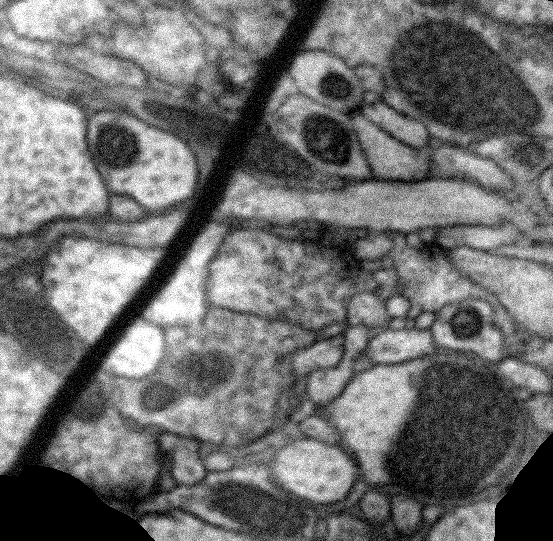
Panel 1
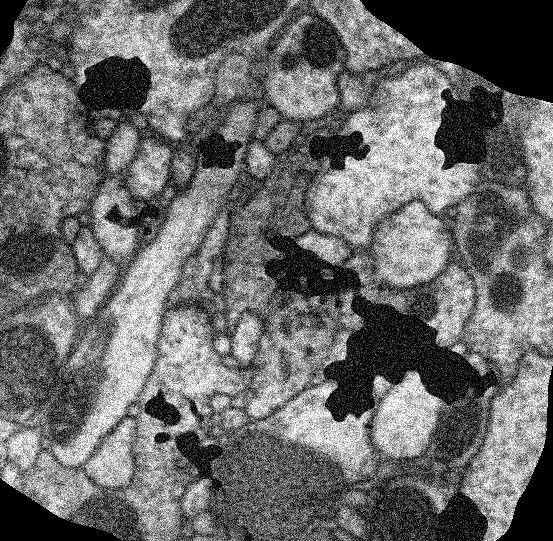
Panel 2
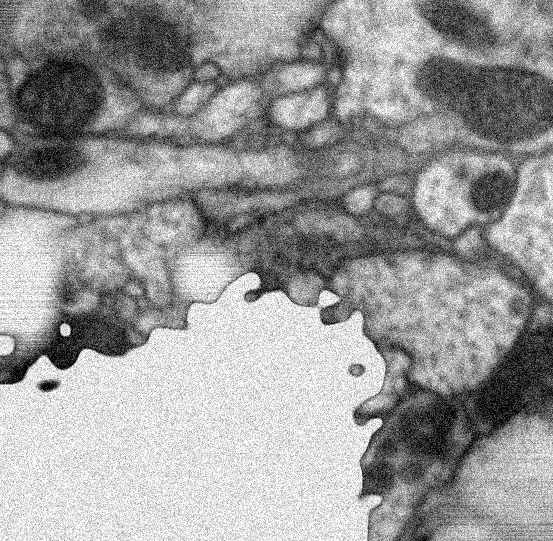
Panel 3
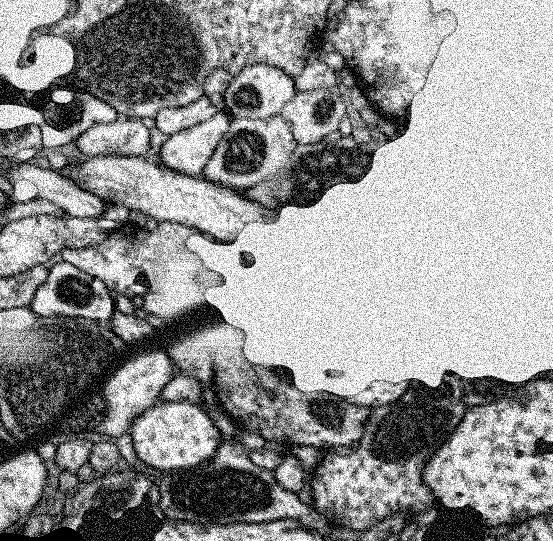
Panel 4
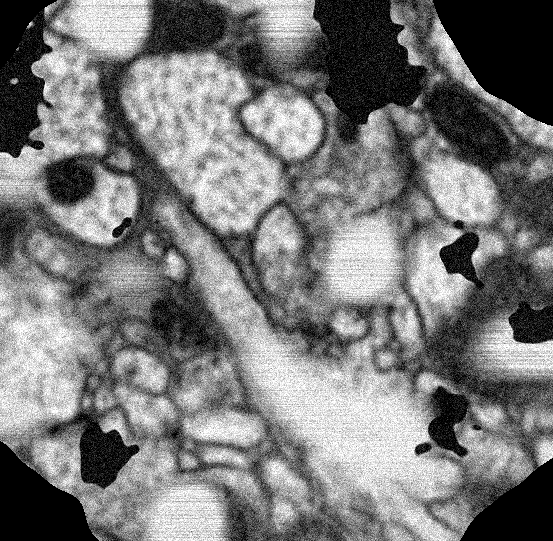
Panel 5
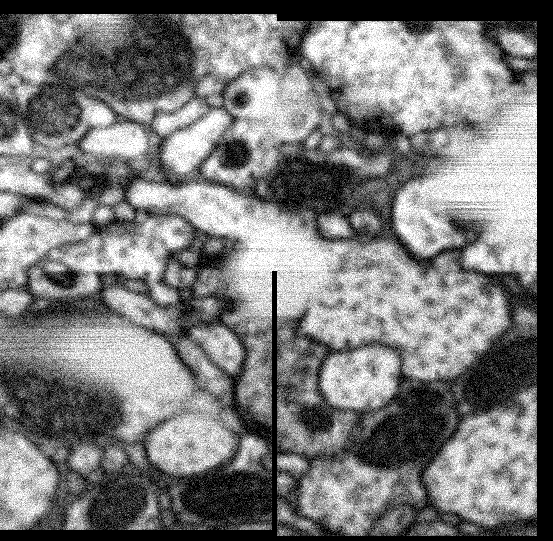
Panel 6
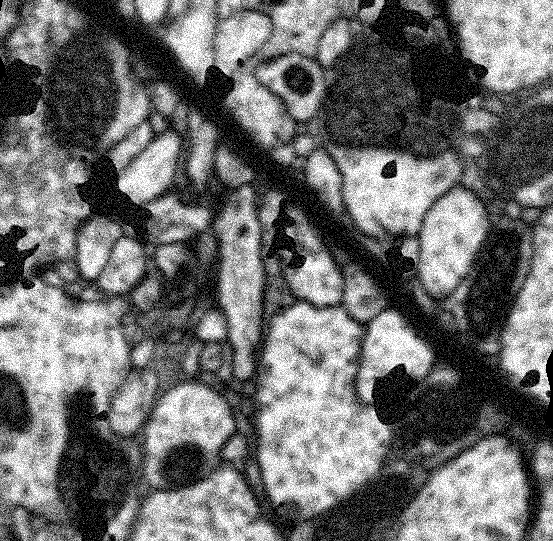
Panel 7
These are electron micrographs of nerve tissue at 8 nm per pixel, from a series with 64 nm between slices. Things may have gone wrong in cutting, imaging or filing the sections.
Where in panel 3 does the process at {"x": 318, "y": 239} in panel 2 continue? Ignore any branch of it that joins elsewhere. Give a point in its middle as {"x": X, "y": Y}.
{"x": 307, "y": 292}

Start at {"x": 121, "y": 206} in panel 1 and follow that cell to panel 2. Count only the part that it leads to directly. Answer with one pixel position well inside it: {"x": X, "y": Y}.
{"x": 357, "y": 90}

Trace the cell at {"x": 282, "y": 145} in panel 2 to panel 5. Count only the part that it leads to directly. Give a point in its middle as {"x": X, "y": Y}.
{"x": 152, "y": 243}

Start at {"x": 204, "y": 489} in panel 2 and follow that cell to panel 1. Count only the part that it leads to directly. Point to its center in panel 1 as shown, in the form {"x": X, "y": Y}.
{"x": 533, "y": 378}

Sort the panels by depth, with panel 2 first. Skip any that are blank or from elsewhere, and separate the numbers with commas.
2, 3, 7, 5, 6, 4, 1

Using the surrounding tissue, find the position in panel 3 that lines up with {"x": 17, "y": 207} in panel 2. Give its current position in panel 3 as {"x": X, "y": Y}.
{"x": 198, "y": 15}

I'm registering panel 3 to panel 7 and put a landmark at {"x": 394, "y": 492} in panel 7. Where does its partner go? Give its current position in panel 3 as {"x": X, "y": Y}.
{"x": 496, "y": 403}

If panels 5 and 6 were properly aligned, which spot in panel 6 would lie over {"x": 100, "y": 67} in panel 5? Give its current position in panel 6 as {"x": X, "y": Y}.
{"x": 528, "y": 288}

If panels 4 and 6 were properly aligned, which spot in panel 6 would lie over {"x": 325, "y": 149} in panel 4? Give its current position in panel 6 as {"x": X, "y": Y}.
{"x": 298, "y": 154}

